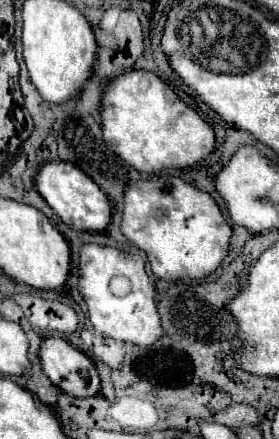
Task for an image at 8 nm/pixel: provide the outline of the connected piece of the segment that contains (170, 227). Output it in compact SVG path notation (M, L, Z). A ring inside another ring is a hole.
M156 177L130 183L124 193L122 233L148 255L150 269L166 281L202 279L214 273L230 253L232 227L218 203L182 181L180 177Z

